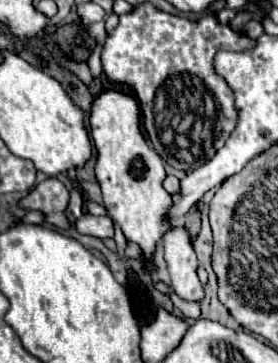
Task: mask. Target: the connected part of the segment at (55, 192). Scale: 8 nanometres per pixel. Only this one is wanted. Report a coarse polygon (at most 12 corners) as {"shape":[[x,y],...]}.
{"shape":[[47,178],[23,200],[41,210],[59,228],[65,216],[69,190],[57,178]]}

